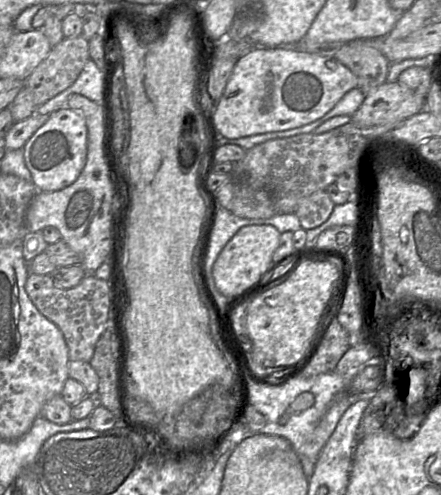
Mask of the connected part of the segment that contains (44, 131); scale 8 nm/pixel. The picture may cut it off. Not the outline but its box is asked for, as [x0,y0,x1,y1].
[24,108,88,192]

